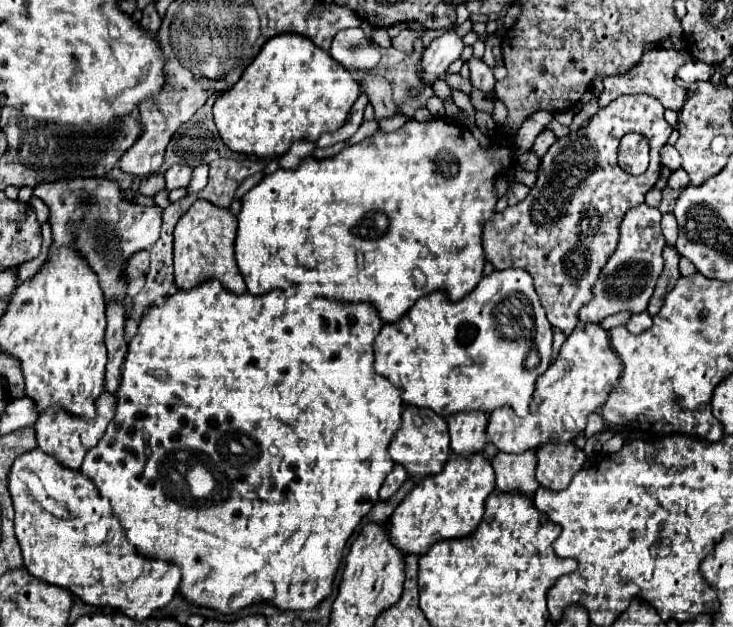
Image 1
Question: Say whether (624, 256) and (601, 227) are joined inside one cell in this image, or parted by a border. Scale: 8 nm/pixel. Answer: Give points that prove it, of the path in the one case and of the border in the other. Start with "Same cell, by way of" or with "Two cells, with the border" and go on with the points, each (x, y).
Two cells, with the border (595, 283), (596, 277), (599, 277), (607, 260), (617, 249), (620, 238), (620, 225), (623, 218), (631, 208), (636, 207)

